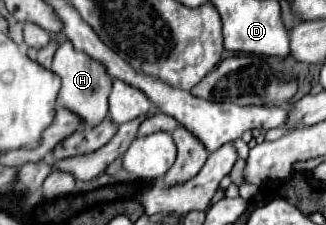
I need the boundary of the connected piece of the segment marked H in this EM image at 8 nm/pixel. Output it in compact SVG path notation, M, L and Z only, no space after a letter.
M66 40L64 44L58 46L50 70L56 76L60 76L60 80L62 80L58 106L68 108L70 112L76 112L76 116L80 116L80 120L84 120L84 126L88 126L88 128L94 128L96 124L100 124L106 118L108 96L110 96L110 90L112 90L112 78L106 74L102 64L94 62L88 54L78 52L72 46L72 42Z

